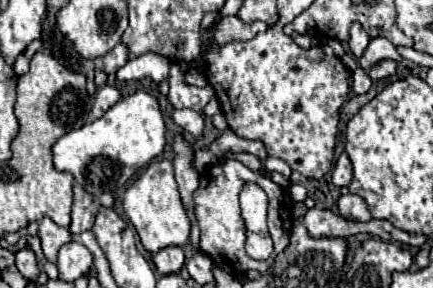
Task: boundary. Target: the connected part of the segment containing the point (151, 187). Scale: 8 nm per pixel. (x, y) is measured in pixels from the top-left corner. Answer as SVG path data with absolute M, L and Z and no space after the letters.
M169 160L151 162L147 170L125 190L123 212L129 224L137 230L143 248L151 254L167 246L185 246L189 242L189 218L179 200L173 166Z

